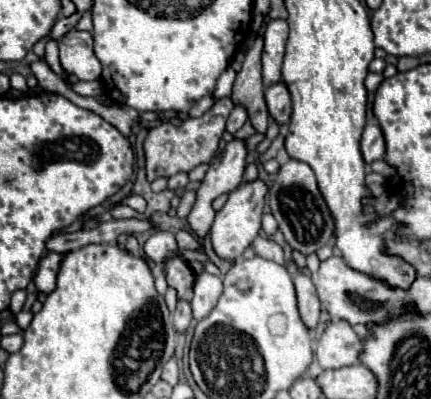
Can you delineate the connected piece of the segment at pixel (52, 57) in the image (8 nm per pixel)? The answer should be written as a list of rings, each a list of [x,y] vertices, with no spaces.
[[[48,38],[48,42],[46,42],[46,56],[44,56],[44,60],[48,62],[48,66],[50,66],[56,74],[60,74],[62,78],[66,78],[66,74],[62,72],[60,62],[58,62],[58,42],[56,42],[54,38]]]

